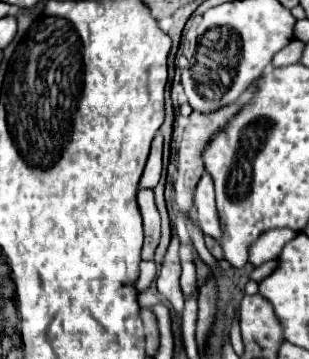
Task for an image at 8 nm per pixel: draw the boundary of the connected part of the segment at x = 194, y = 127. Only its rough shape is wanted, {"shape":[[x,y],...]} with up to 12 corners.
{"shape":[[247,103],[191,113],[179,145],[175,201],[195,221],[203,149]]}

